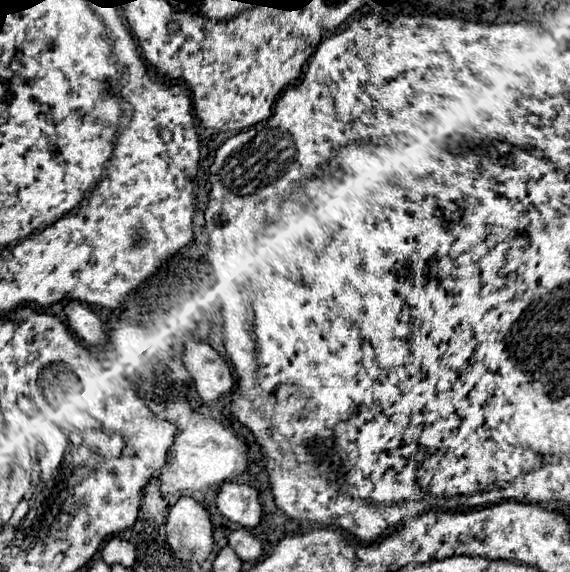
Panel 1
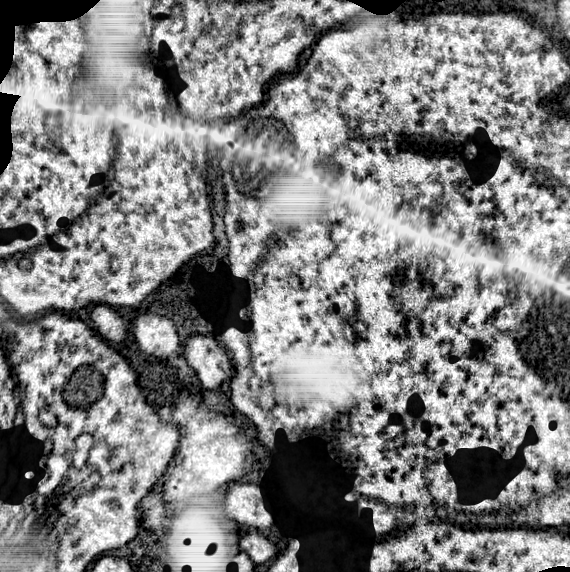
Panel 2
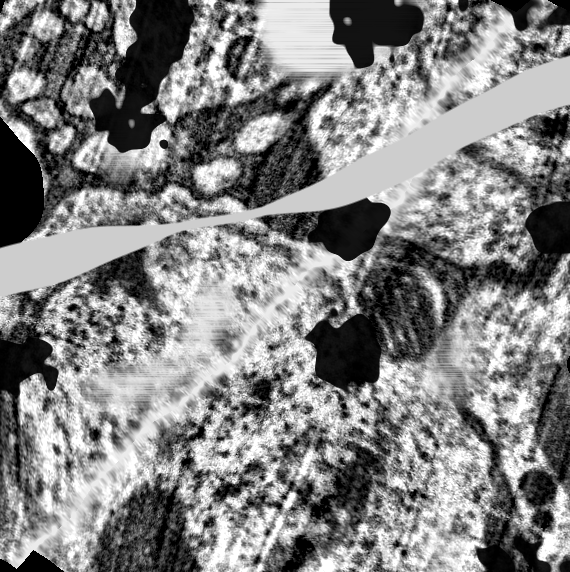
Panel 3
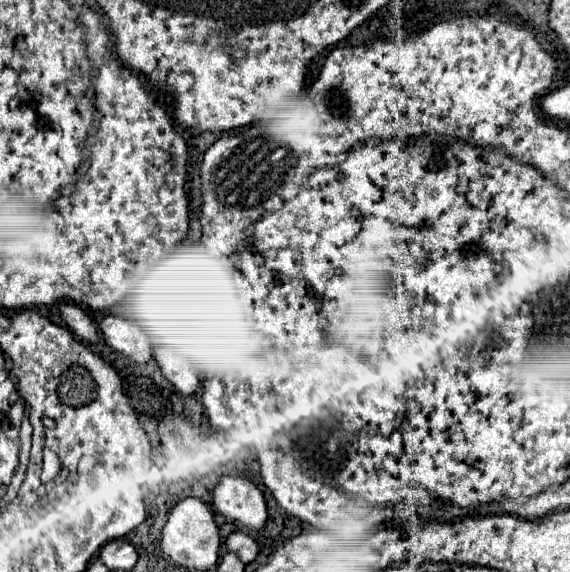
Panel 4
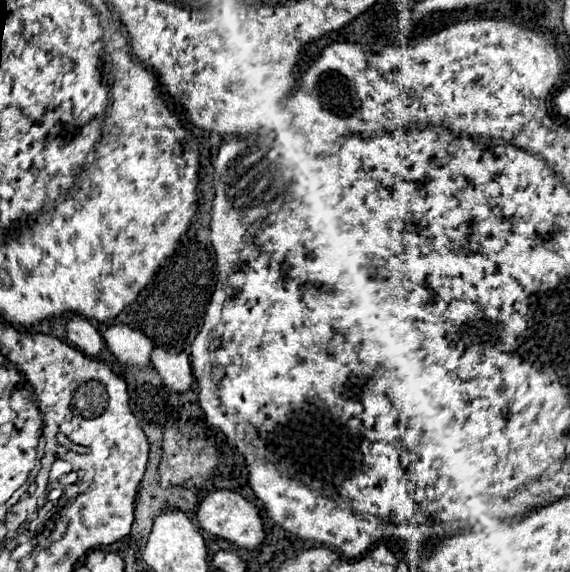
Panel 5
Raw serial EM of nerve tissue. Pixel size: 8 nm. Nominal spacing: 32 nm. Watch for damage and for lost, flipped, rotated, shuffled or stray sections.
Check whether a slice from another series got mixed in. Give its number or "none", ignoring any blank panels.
none

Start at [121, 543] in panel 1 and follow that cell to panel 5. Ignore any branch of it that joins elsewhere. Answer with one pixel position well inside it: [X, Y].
[104, 565]

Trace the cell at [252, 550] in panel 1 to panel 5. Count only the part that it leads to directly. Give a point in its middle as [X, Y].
[233, 566]

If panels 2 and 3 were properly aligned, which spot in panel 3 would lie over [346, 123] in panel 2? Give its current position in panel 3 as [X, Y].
[396, 415]

